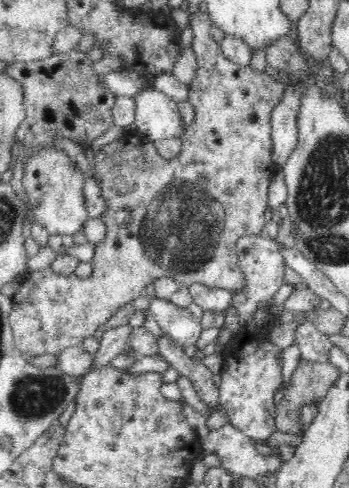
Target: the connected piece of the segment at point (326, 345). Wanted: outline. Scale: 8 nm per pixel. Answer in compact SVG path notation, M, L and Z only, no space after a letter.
M306 321L295 330L295 341L300 357L313 362L329 362L328 350L333 347L329 336L320 332L311 321Z

